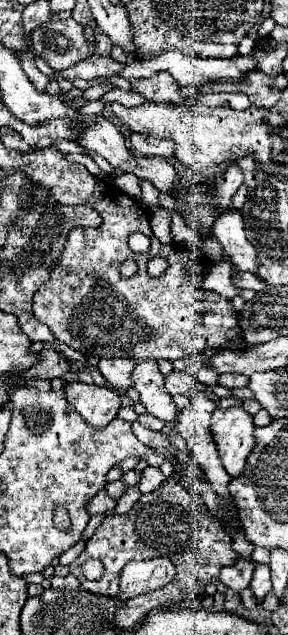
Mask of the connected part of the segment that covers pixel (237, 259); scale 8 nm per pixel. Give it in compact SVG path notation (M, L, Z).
M227 211L217 219L217 225L213 225L213 235L225 245L225 253L233 257L233 265L241 271L257 273L261 267L257 249L247 241L245 237L245 223L239 211Z

